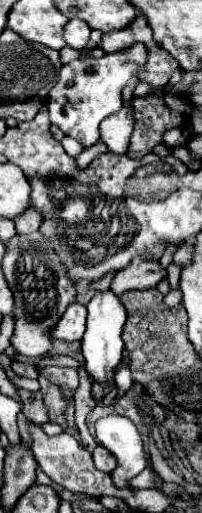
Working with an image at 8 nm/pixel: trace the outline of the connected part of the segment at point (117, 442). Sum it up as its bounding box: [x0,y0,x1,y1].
[96,414,146,488]

